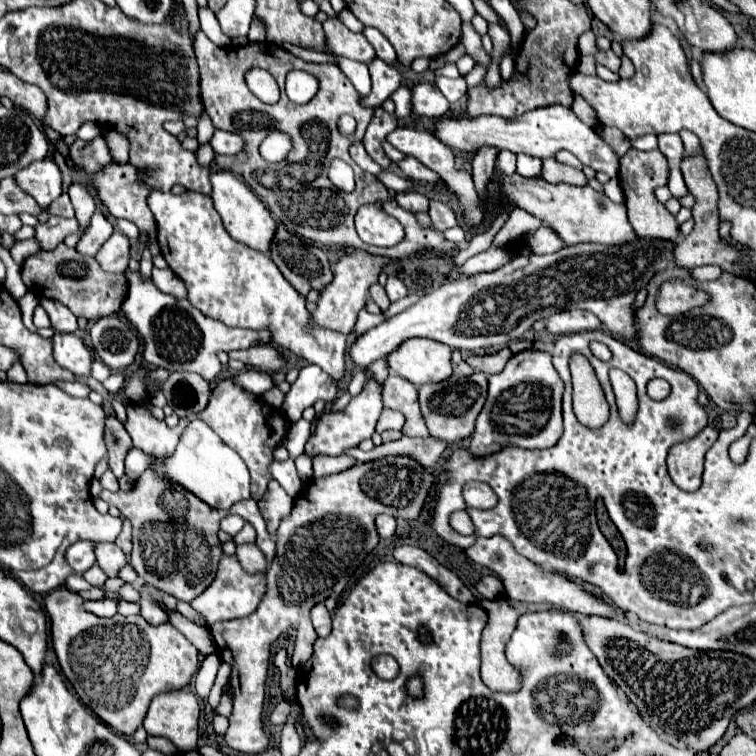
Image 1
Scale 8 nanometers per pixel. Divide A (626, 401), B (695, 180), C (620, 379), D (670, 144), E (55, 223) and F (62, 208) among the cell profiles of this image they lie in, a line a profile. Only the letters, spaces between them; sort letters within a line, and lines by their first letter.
A C
B
D
E
F

